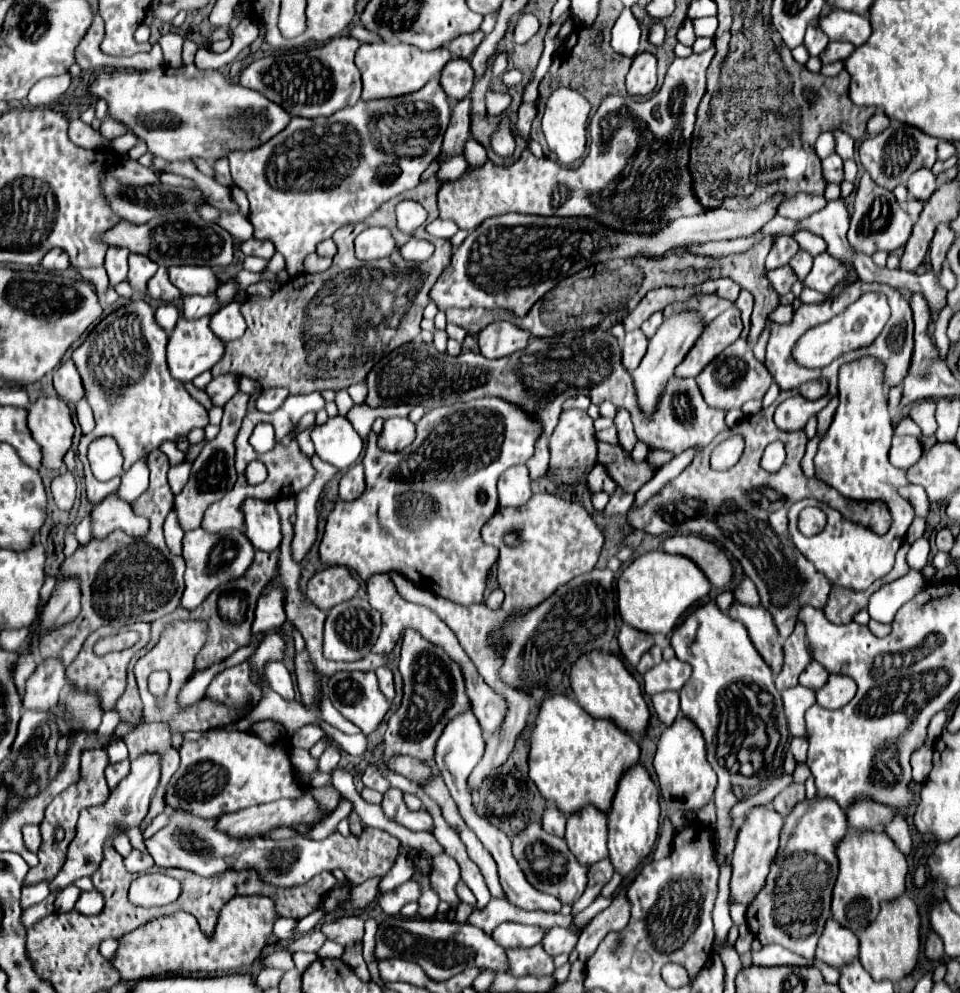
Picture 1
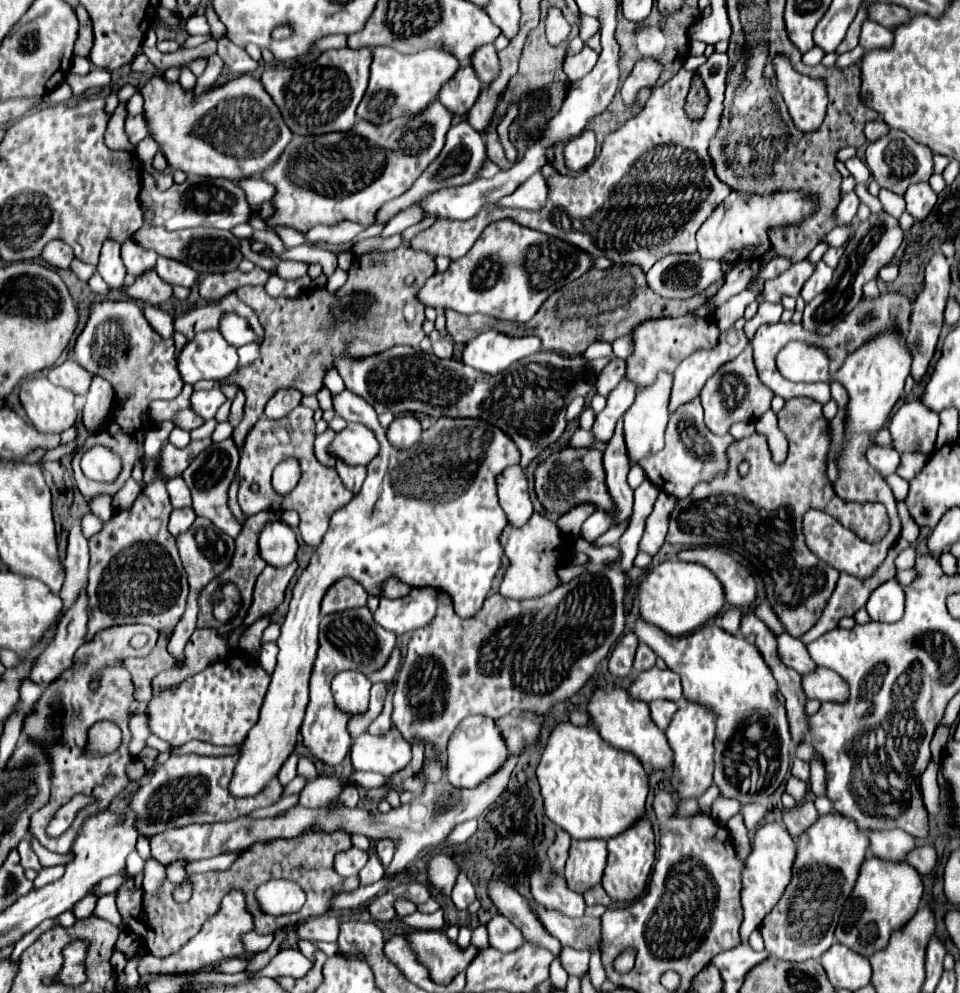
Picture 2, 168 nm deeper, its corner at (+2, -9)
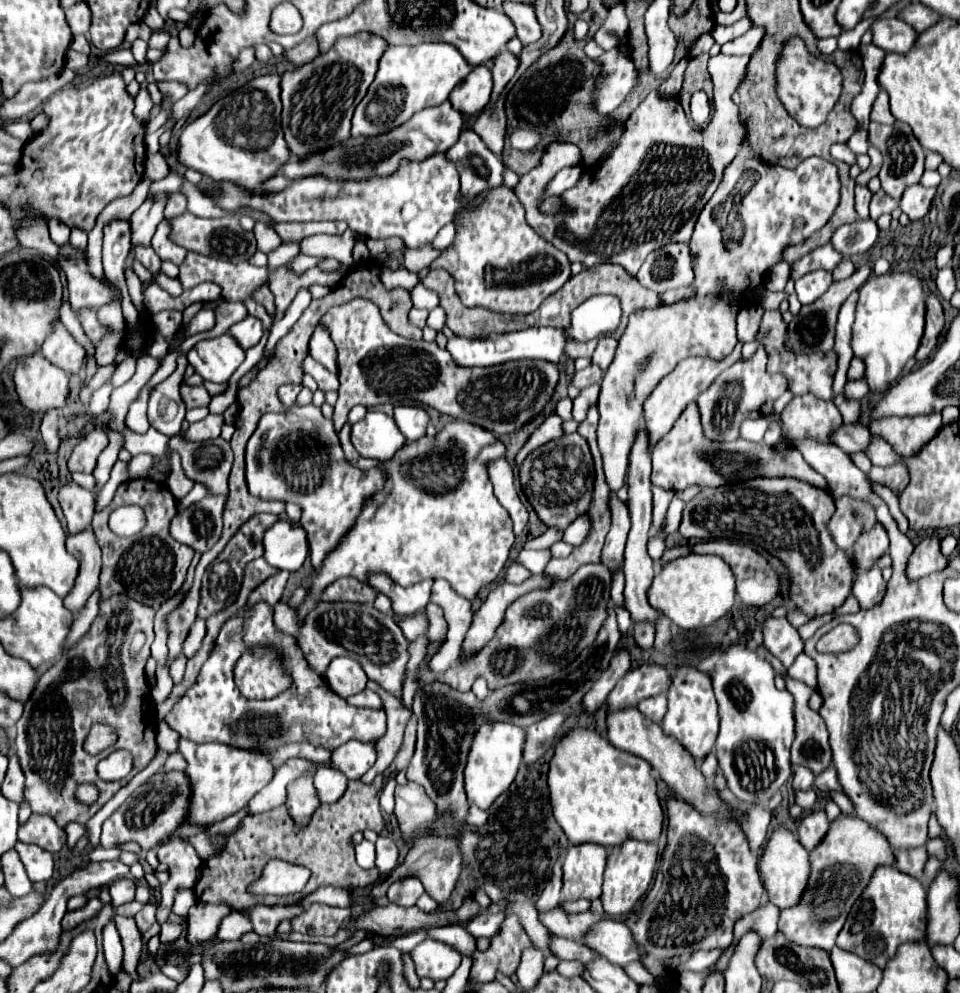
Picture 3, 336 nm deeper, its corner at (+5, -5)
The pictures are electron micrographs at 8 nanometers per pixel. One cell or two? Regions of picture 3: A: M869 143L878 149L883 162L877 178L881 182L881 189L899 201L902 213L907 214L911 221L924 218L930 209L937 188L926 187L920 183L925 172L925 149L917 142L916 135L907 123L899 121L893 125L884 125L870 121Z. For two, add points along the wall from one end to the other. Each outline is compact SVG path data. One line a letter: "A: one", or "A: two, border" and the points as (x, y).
A: two, border (919, 183), (908, 186), (901, 193), (899, 201)

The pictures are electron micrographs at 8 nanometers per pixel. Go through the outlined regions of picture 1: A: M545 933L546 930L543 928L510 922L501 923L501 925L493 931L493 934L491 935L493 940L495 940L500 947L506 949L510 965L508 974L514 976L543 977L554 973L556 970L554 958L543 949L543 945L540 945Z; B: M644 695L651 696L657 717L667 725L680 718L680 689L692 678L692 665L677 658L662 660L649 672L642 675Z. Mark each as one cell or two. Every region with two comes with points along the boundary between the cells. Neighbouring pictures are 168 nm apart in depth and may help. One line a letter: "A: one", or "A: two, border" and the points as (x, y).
A: two, border (539, 944), (537, 943), (526, 948), (508, 948), (506, 950)
B: two, border (679, 692), (677, 690), (663, 690), (651, 696)

